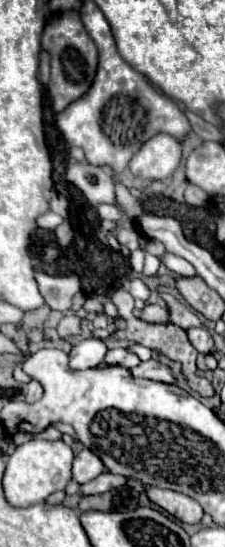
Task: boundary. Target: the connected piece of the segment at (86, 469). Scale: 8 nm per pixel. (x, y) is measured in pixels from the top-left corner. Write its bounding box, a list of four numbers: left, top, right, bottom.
[73,449,105,483]

